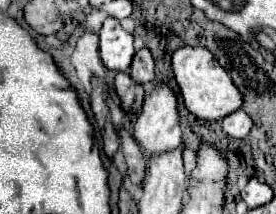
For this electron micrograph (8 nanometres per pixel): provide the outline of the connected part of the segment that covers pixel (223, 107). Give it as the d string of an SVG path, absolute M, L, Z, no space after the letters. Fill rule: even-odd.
M179 47L171 55L171 69L175 75L175 81L179 85L179 93L183 97L183 103L191 115L203 121L215 121L215 119L225 119L221 121L221 129L227 137L233 139L243 139L249 129L251 129L251 119L245 115L241 107L241 95L237 87L233 87L233 81L229 81L229 73L215 61L215 57L205 51L203 47Z

